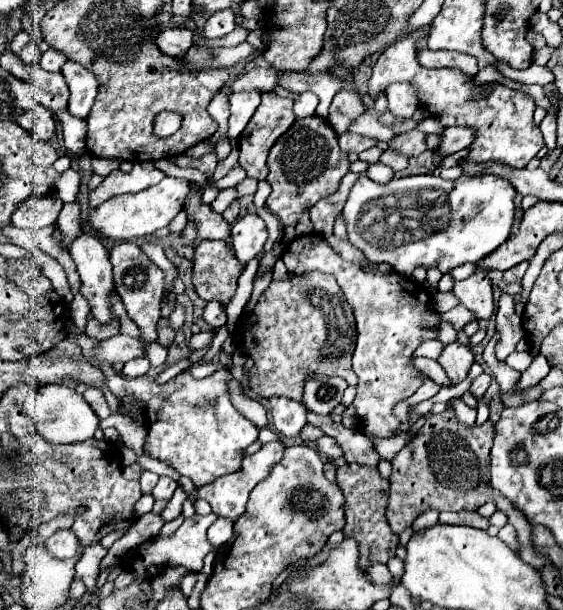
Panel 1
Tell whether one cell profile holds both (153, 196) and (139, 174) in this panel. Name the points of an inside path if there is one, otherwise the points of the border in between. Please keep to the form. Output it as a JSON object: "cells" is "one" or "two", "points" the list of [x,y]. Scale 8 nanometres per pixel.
{"cells":"two","points":[[92,208],[99,207],[102,203],[118,195],[139,193],[152,185],[157,185],[165,176]]}

